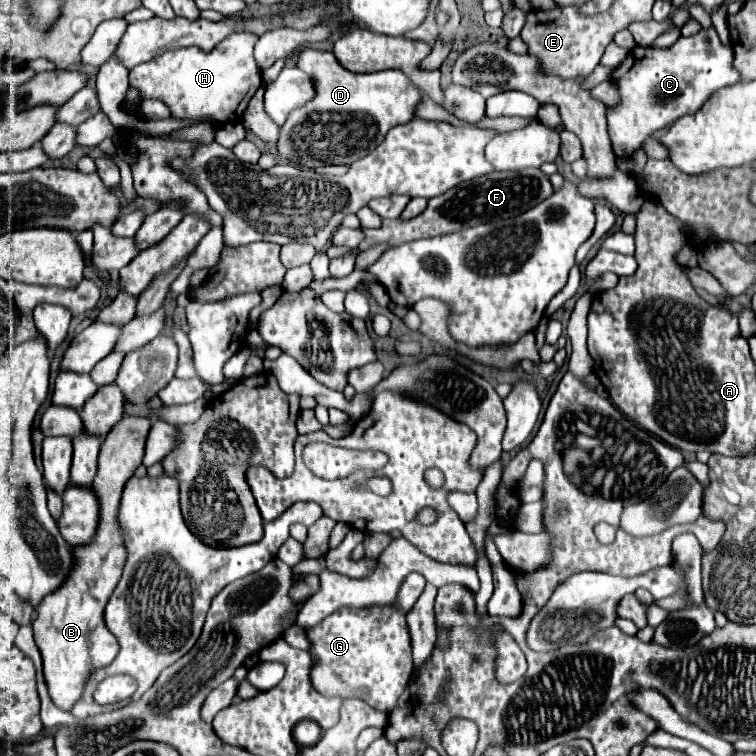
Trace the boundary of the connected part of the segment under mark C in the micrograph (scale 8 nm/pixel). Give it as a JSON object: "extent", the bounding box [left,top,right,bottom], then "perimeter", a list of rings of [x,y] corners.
{"extent":[607,26,741,158],"perimeter":[[[711,26],[689,38],[679,36],[669,48],[635,46],[613,70],[611,82],[621,100],[613,108],[607,106],[609,136],[615,154],[629,158],[651,134],[685,114],[697,112],[715,90],[741,82],[741,74],[733,68],[731,46],[723,46]]]}

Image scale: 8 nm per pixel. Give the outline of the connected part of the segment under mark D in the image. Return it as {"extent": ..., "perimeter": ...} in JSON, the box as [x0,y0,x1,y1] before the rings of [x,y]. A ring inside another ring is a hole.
{"extent":[277,50,421,170],"perimeter":[[[301,50],[297,68],[301,68],[317,88],[313,102],[293,110],[279,130],[277,154],[283,160],[301,164],[309,170],[321,164],[351,164],[365,158],[385,140],[393,126],[413,120],[415,106],[421,100],[419,90],[399,70],[375,74],[347,72],[331,52]]]}

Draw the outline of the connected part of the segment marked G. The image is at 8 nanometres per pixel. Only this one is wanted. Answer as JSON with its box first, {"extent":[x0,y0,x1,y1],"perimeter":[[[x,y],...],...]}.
{"extent":[305,572,425,712],"perimeter":[[[411,572],[397,594],[397,608],[365,608],[365,612],[341,608],[341,612],[333,612],[321,620],[317,628],[307,628],[305,636],[313,644],[311,656],[315,660],[311,684],[317,692],[341,700],[355,696],[381,712],[391,712],[413,672],[411,636],[405,616],[421,596],[425,584],[421,574]]]}

